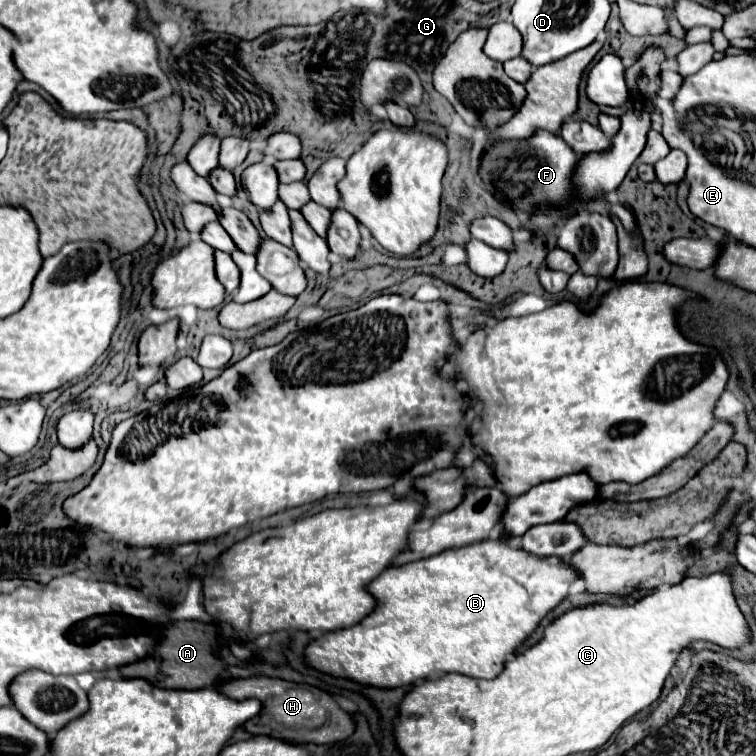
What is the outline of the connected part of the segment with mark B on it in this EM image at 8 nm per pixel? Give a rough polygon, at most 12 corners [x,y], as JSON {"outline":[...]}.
{"outline":[[510,536],[392,566],[306,648],[378,688],[494,678],[580,572]]}

